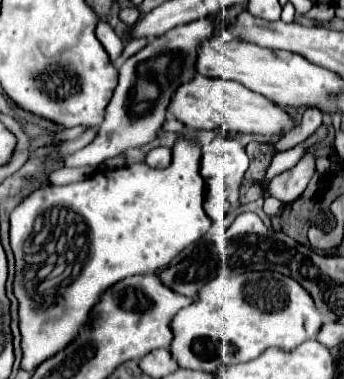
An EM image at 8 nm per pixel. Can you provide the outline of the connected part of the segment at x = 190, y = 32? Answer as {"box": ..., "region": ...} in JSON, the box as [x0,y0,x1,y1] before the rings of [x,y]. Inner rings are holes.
{"box":[65,19,219,169],"region":[[[199,19],[187,23],[187,27],[175,27],[167,35],[151,39],[139,53],[129,57],[119,69],[119,85],[107,105],[105,121],[97,127],[99,135],[87,147],[65,159],[65,167],[93,167],[97,169],[105,159],[123,155],[129,147],[143,147],[155,139],[167,115],[167,107],[175,89],[195,77],[197,47],[203,39],[219,33],[215,19]]]}

